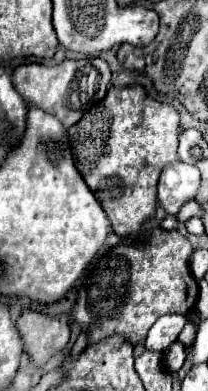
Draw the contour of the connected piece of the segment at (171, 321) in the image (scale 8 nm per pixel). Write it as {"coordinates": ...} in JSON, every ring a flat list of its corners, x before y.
{"coordinates":[[164,315,164,317,160,317,148,331,146,349,166,351,178,339,184,325,186,325,184,315]]}

